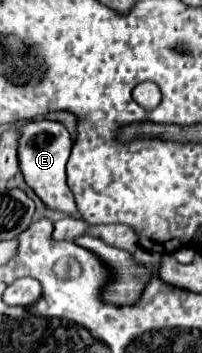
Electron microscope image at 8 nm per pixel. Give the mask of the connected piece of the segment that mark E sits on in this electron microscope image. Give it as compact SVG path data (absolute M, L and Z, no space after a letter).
M35 119L21 125L19 169L23 173L25 183L35 191L35 195L45 203L47 209L55 209L67 213L73 219L81 219L65 175L65 163L69 159L69 153L71 153L71 135L61 123L49 119Z

